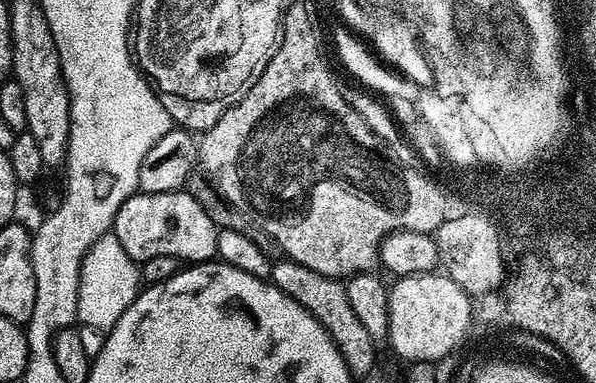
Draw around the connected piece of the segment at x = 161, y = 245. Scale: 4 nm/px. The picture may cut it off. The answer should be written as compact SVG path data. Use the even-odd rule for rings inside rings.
M184 189L168 193L144 191L130 195L116 213L112 233L120 245L124 245L124 253L131 255L135 261L148 257L176 257L193 265L213 260L218 254L216 237L219 228Z

